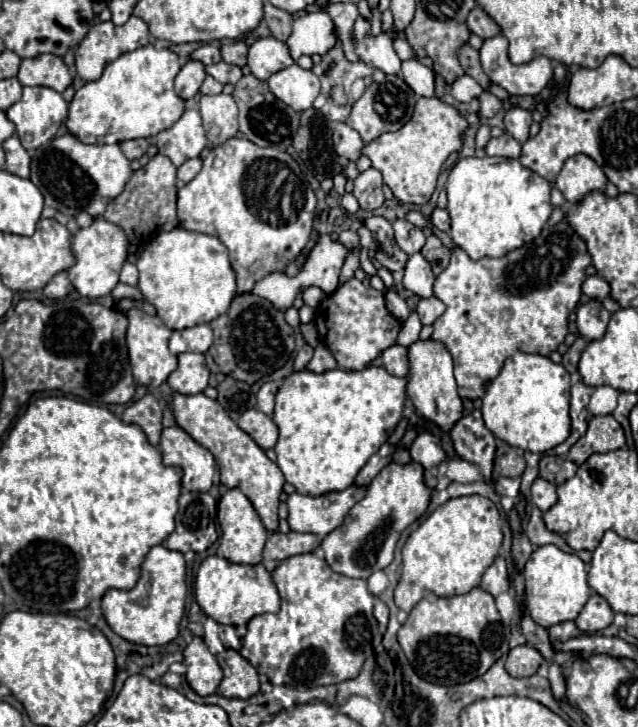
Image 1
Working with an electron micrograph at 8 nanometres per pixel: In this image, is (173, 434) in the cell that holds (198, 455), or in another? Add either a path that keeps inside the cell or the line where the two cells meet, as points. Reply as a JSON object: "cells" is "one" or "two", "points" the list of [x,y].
{"cells":"one","points":[[190,455]]}

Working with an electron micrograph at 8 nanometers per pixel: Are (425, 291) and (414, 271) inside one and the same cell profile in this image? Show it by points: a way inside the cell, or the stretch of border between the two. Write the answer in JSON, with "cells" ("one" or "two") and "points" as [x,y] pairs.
{"cells":"one","points":[[417,281]]}

